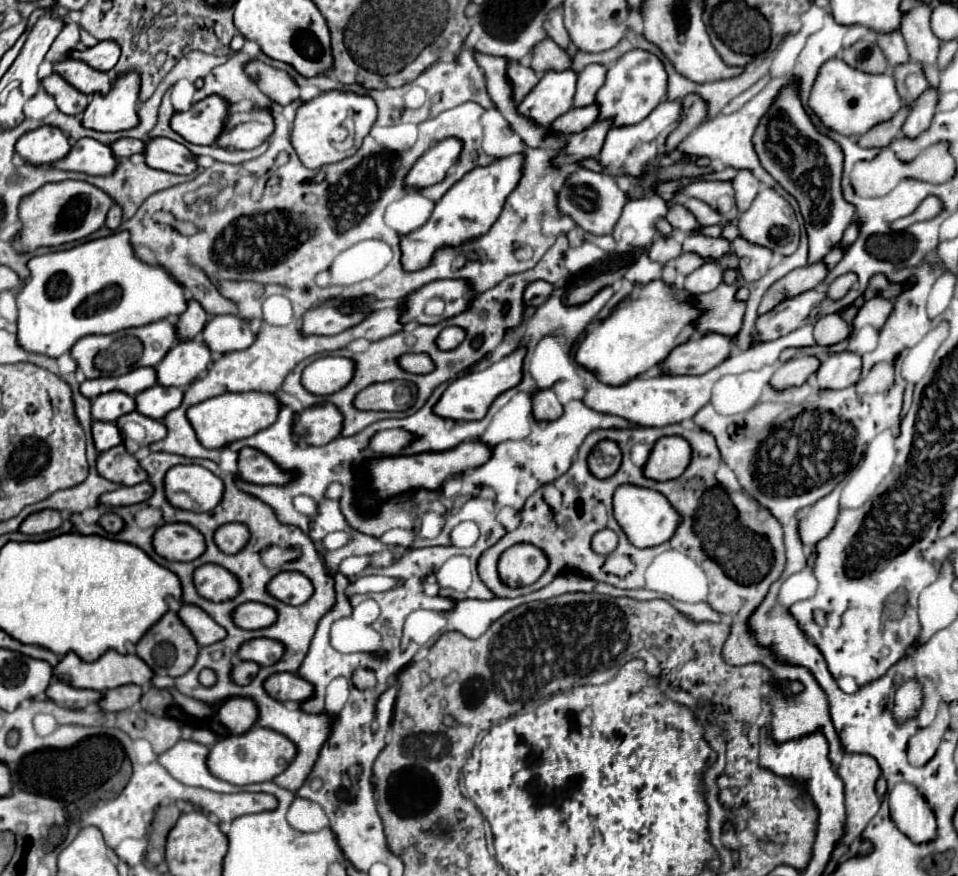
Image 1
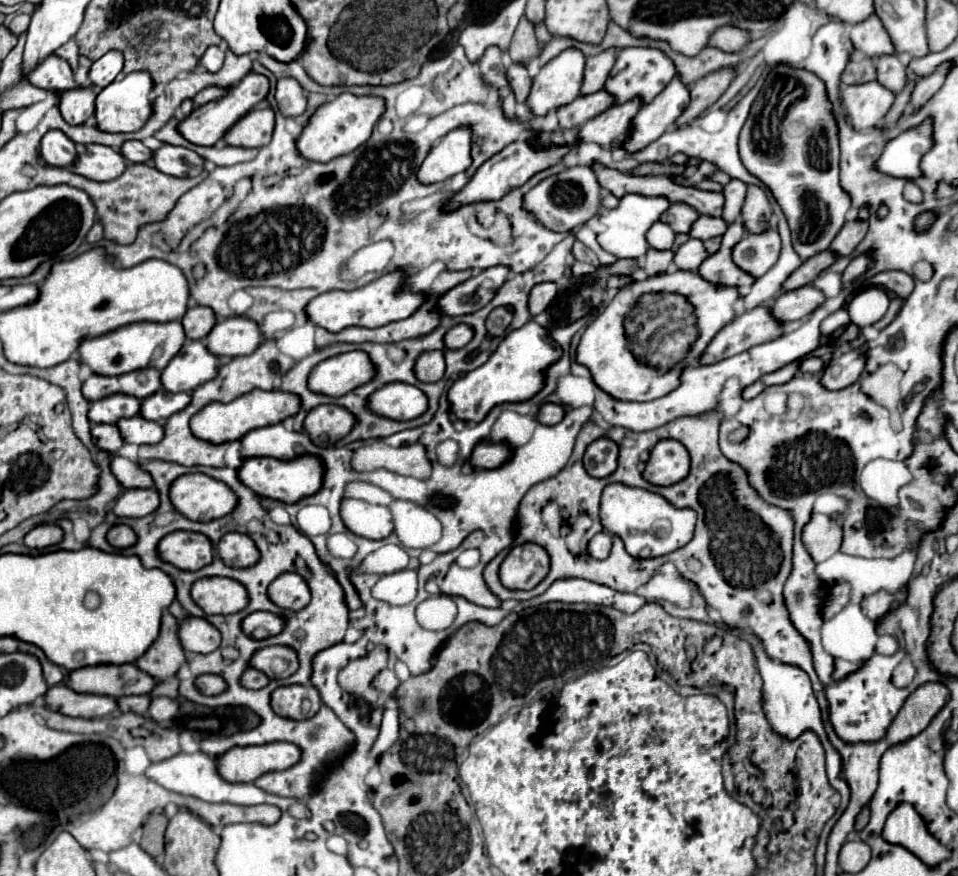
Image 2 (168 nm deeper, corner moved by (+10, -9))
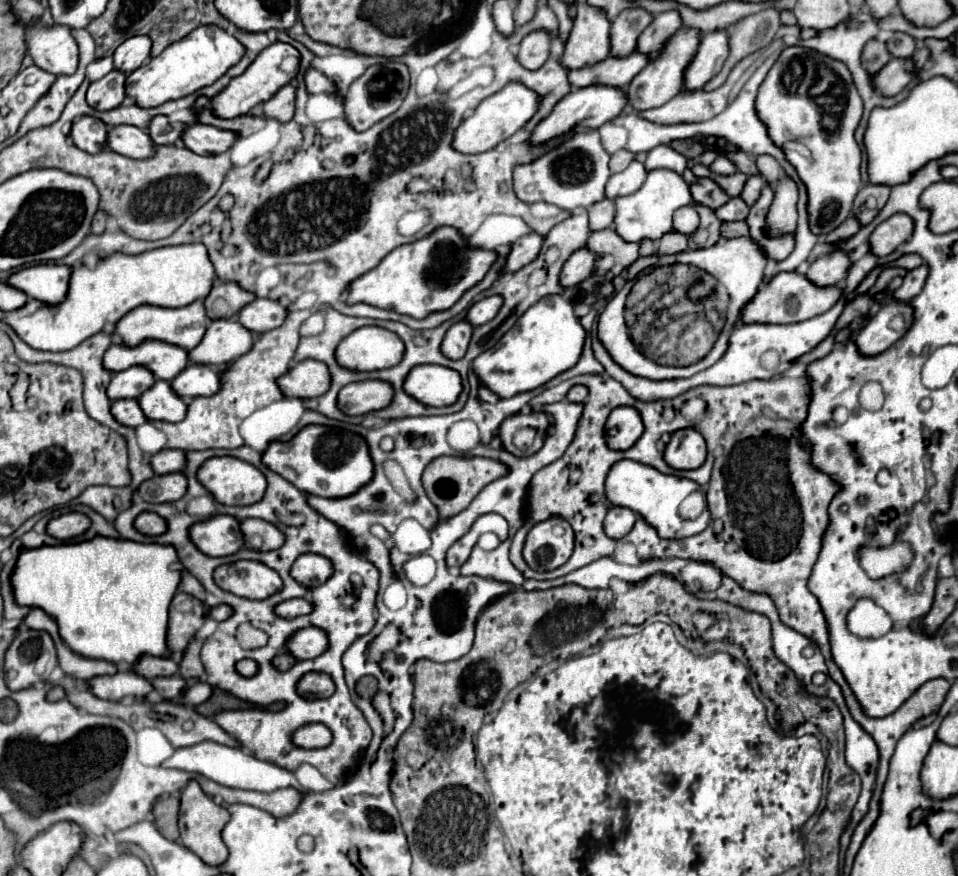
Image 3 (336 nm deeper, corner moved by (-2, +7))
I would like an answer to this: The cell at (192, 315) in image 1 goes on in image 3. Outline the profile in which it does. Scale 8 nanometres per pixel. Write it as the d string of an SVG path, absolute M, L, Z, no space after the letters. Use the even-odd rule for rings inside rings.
M232 282L216 284L204 300L206 316L210 320L232 318L240 312L240 308L244 308L252 300L254 300L254 294L242 290L238 284L232 284Z

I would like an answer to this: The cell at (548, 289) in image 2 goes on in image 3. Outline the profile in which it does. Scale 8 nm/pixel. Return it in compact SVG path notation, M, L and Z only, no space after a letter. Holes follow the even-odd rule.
M582 248L578 252L574 252L562 266L560 272L560 286L562 288L570 288L580 284L580 280L588 278L592 272L592 264L596 260L596 254L590 252L588 248Z

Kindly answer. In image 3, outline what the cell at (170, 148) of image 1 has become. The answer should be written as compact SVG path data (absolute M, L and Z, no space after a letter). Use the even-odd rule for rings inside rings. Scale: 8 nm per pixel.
M192 124L182 134L184 146L190 152L200 154L200 156L222 154L232 146L234 140L236 140L234 132L224 132L224 130L218 130L212 126L204 126L204 124Z

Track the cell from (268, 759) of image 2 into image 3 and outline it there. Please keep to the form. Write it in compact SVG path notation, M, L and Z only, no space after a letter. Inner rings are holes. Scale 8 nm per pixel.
M306 724L292 734L292 744L298 748L324 748L332 740L332 732L324 724Z

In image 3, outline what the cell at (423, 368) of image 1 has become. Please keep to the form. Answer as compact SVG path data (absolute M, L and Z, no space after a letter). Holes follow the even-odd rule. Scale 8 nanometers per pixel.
M466 320L452 324L442 340L442 354L450 360L460 360L468 348L470 336L472 336L472 326Z

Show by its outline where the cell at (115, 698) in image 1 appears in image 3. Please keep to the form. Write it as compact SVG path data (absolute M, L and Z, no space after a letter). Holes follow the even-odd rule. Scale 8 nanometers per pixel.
M176 674L176 676L166 676L166 678L154 678L152 686L164 700L174 700L176 696L182 694L186 680Z

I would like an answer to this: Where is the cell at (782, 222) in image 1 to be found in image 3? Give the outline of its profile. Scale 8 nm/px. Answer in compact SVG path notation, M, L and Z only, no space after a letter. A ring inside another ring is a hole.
M766 154L758 156L756 158L756 166L758 166L760 174L766 178L766 182L770 186L774 186L778 182L778 178L780 178L780 166L778 166L778 162L772 156L766 156Z

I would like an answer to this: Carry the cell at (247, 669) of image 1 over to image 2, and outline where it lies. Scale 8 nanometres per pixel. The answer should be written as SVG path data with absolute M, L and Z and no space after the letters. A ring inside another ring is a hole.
M248 668L242 676L242 684L246 688L264 688L268 682L270 682L270 678L266 674L262 674L260 670L256 670L256 668Z

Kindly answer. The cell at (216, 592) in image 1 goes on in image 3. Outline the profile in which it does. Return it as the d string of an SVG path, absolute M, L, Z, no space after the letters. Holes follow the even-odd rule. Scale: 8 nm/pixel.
M252 560L218 566L214 570L214 582L226 592L250 600L264 600L282 588L278 572Z

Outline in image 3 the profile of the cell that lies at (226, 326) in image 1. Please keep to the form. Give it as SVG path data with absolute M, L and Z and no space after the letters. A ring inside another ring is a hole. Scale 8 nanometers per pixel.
M256 298L238 312L238 322L254 334L264 334L278 328L284 322L286 314L288 312L280 302L270 298Z

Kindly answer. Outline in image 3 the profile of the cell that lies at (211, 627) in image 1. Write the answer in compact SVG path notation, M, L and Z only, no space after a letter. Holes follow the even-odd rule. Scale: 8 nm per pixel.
M220 604L220 606L210 608L206 616L208 616L208 618L212 618L212 620L216 620L216 622L224 622L224 620L228 620L228 618L230 618L230 614L232 614L232 608L230 608L230 606L226 606L226 604Z

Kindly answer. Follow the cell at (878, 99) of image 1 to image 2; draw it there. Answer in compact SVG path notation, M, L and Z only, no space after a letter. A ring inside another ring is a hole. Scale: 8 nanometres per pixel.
M880 82L846 86L842 90L842 104L852 120L852 126L860 132L880 124L894 102L894 94L888 92Z

